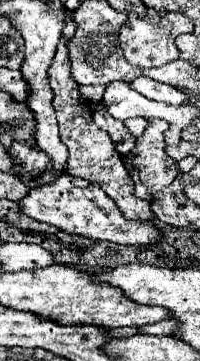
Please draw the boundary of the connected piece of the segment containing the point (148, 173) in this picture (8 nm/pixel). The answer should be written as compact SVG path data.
M150 118L144 134L136 138L134 150L124 158L134 182L134 194L140 200L152 200L158 190L166 188L180 173L175 161L162 150L166 146L166 126L166 122Z

